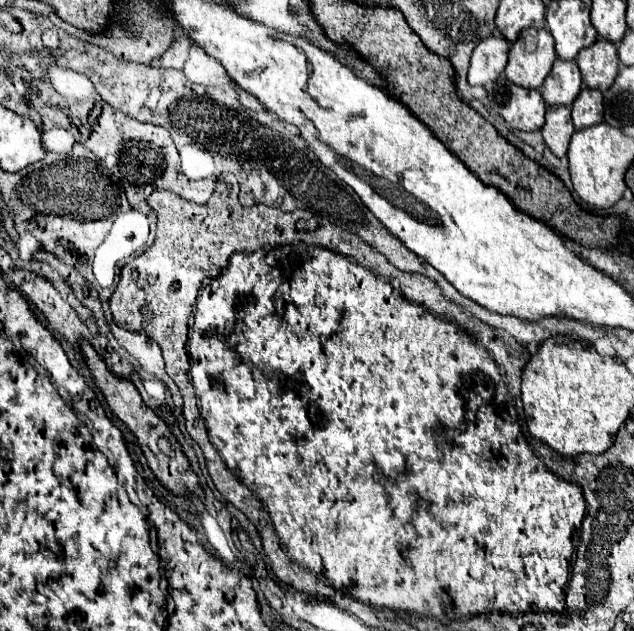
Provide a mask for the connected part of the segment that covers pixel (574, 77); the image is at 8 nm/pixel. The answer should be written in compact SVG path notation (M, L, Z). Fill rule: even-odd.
M556 60L552 72L542 84L544 102L550 106L572 106L582 88L582 76L576 62Z

